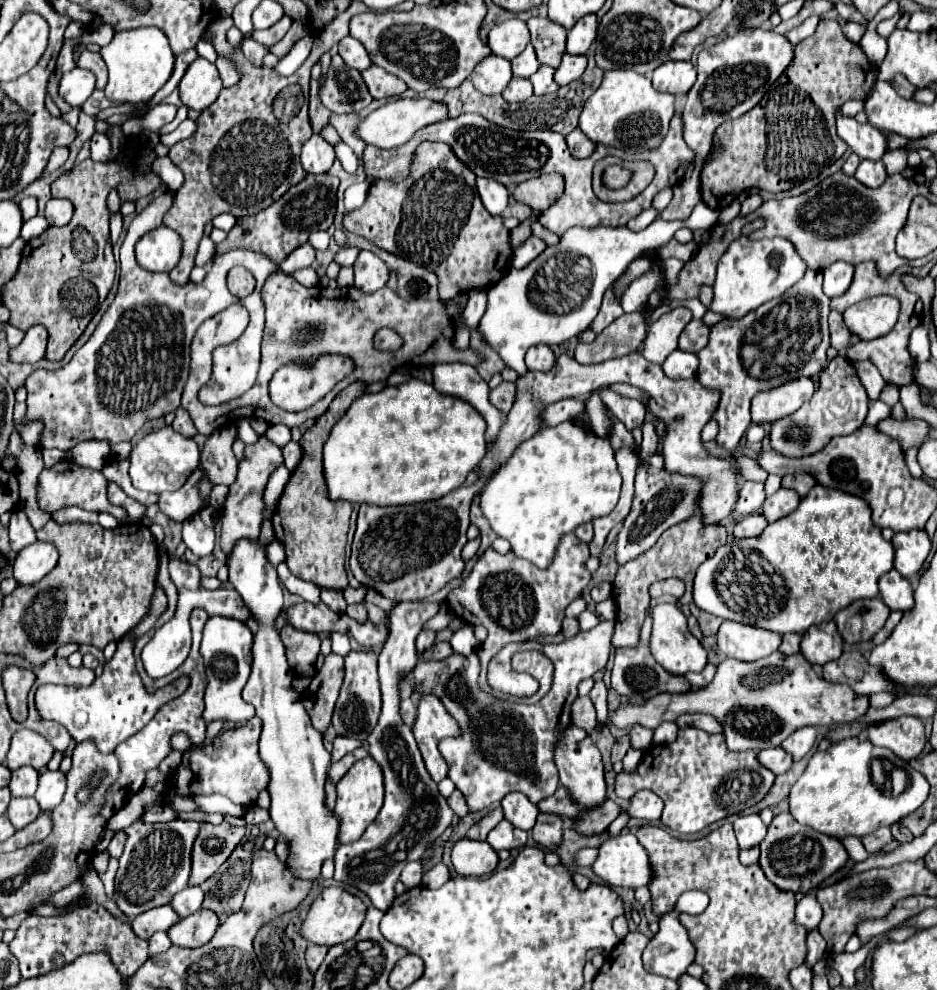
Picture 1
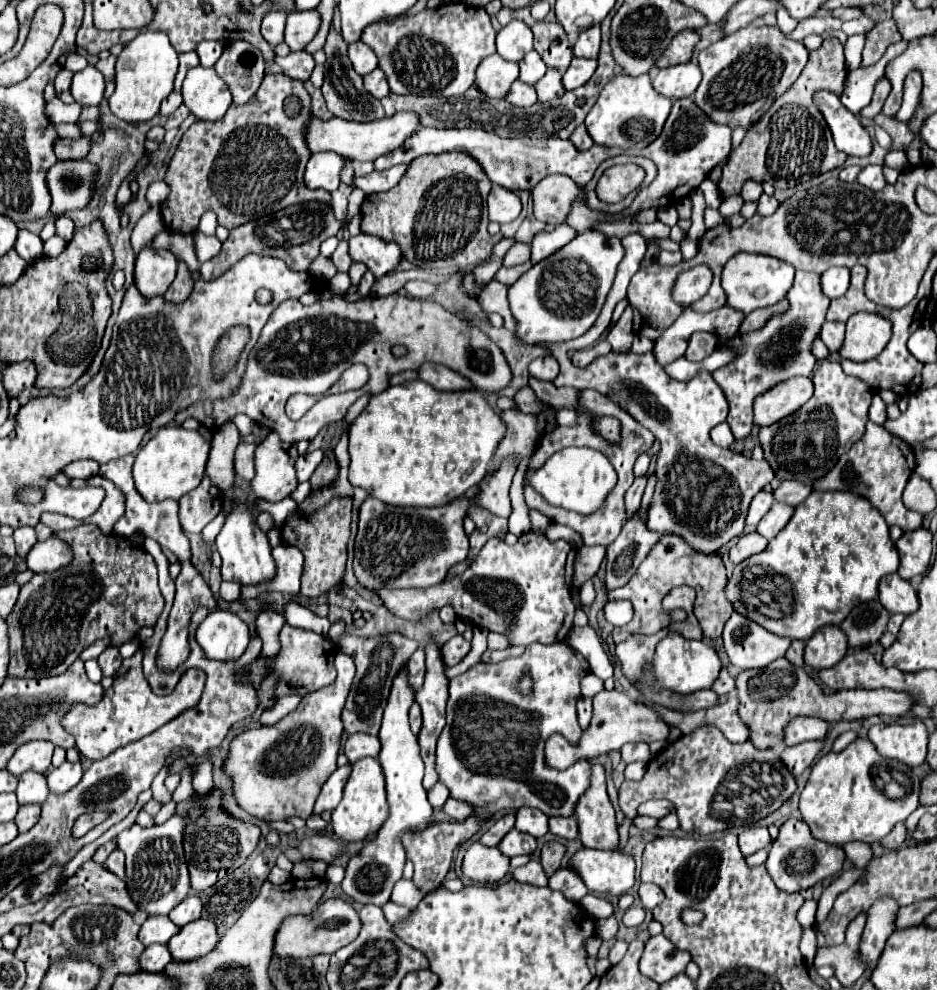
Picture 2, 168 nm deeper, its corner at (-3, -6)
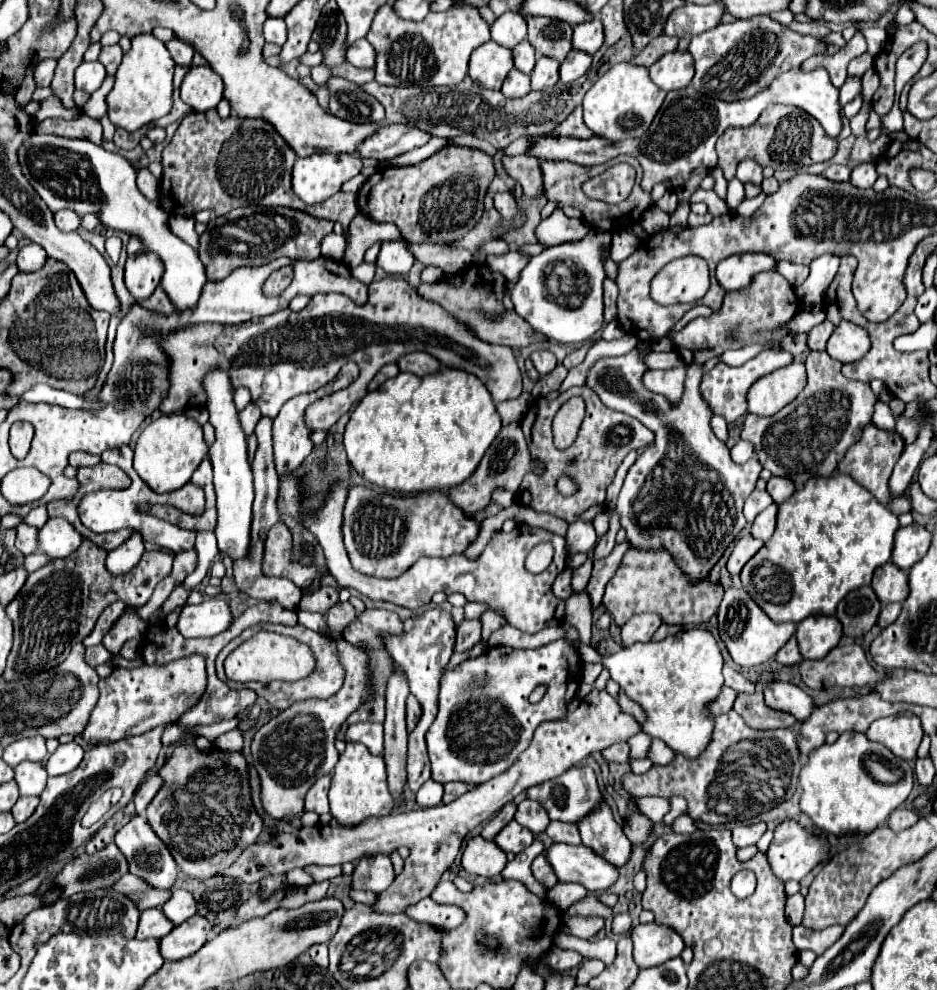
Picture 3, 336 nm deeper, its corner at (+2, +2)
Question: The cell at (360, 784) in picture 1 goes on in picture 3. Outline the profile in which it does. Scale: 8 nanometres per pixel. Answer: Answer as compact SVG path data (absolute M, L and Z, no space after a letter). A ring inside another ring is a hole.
M346 743L346 751L332 773L330 787L330 813L340 825L358 825L366 817L384 817L392 811L394 799L386 785L386 765L382 755L372 755L362 743Z

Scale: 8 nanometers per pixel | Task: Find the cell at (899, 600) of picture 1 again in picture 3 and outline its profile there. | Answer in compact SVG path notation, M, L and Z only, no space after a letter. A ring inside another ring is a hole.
M886 563L874 571L872 589L878 593L878 599L886 603L902 603L908 597L908 573L894 567L894 563Z

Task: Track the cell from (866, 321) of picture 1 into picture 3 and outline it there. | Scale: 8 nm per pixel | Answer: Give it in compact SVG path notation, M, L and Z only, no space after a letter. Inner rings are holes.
M842 321L828 339L826 353L840 363L854 363L870 349L870 337L864 329L850 321Z

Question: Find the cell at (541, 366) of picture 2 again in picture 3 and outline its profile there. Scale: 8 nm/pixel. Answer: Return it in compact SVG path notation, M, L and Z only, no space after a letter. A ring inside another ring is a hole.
M534 351L532 355L530 355L530 359L532 359L532 363L534 363L534 367L536 367L536 371L540 373L540 375L546 375L546 373L550 373L554 367L556 367L556 357L550 353L550 351Z

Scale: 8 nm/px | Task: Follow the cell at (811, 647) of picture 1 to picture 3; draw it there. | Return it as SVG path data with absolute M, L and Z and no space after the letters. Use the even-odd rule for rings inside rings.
M806 617L806 621L798 623L796 639L800 645L800 653L804 659L822 659L838 645L842 637L840 621L830 617Z

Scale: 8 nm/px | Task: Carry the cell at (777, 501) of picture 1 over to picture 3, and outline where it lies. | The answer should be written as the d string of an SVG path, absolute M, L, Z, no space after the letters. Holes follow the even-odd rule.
M770 505L770 509L764 509L756 521L752 523L752 535L756 539L762 539L762 541L768 541L776 529L776 511L778 507L776 505Z

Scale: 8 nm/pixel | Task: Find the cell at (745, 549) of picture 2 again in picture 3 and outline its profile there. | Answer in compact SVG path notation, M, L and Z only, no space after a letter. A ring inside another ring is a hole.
M746 535L746 537L738 539L738 543L736 543L736 547L734 547L734 551L732 551L730 559L728 559L728 565L726 565L728 571L730 571L730 575L740 575L742 567L760 551L762 545L764 543L758 541L758 539L754 539L752 535Z

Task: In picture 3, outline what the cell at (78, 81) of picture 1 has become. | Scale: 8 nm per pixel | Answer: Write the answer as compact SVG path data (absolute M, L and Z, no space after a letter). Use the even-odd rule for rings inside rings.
M94 61L94 63L82 63L78 69L76 69L76 89L82 89L82 91L96 91L102 81L106 77L106 69L100 61Z

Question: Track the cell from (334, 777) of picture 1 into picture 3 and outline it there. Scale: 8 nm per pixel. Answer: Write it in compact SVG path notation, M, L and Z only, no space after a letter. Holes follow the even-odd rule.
M330 775L320 777L306 793L306 811L314 811L318 815L328 813L328 789L330 789Z

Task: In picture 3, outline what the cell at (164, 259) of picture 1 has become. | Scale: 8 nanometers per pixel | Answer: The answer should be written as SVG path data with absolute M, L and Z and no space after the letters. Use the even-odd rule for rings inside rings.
M140 253L128 255L126 261L126 287L136 301L144 301L154 293L162 279L162 261L154 253Z

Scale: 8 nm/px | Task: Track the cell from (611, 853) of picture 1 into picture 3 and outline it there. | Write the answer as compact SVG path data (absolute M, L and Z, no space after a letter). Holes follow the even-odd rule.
M552 843L546 849L546 859L558 881L580 883L588 891L606 891L618 879L618 869L584 845Z

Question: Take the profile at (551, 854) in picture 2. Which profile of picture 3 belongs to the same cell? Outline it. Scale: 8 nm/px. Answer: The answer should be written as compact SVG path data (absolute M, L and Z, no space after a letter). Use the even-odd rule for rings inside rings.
M538 855L538 857L534 859L534 863L532 863L532 873L534 873L534 877L544 885L544 889L552 889L552 887L558 883L558 879L556 879L554 871L550 869L550 863L546 861L544 855Z

